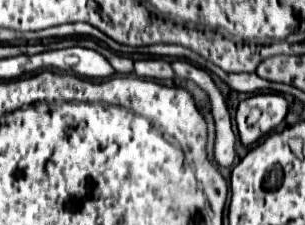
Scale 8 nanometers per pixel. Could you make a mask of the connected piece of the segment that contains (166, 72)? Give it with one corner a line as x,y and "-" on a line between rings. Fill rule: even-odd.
145,58
145,60
137,60
135,62
135,70
137,76
141,78
153,78
153,80
165,80
165,78
173,78
173,70
171,64
163,58

